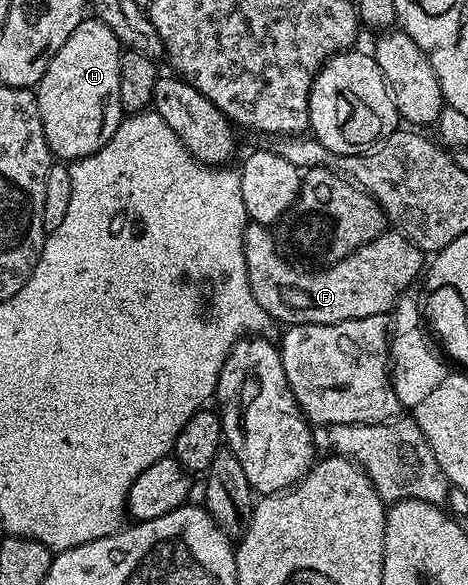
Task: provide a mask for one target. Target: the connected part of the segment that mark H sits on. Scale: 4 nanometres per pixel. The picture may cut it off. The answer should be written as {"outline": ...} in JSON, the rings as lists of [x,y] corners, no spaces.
{"outline":[[[93,17],[83,18],[76,29],[72,29],[68,41],[56,49],[56,57],[48,61],[48,69],[44,69],[44,77],[40,77],[36,94],[38,96],[38,112],[40,121],[44,125],[44,137],[50,146],[51,156],[62,161],[83,159],[108,145],[112,141],[112,133],[122,124],[124,112],[120,101],[120,61],[123,46],[119,43],[116,33],[108,29]]]}

